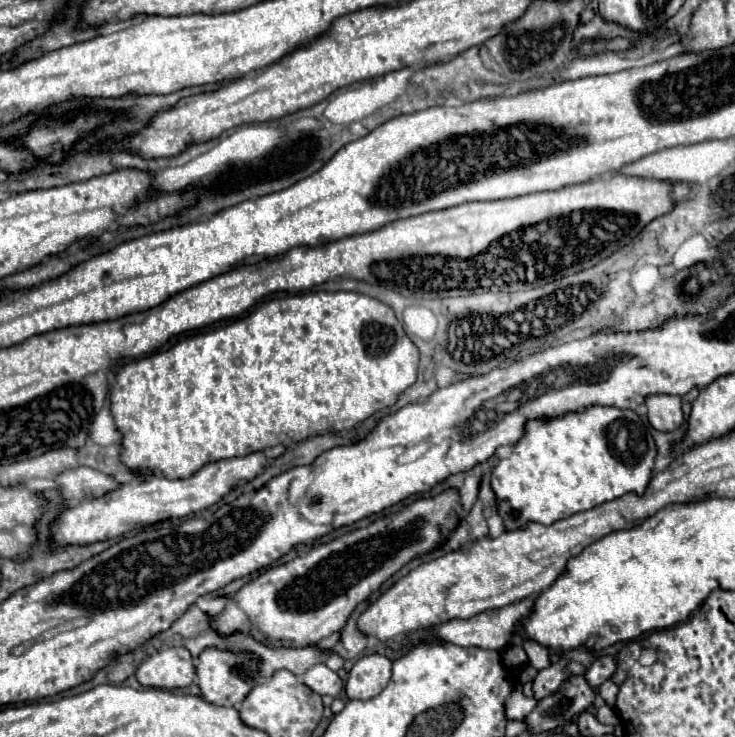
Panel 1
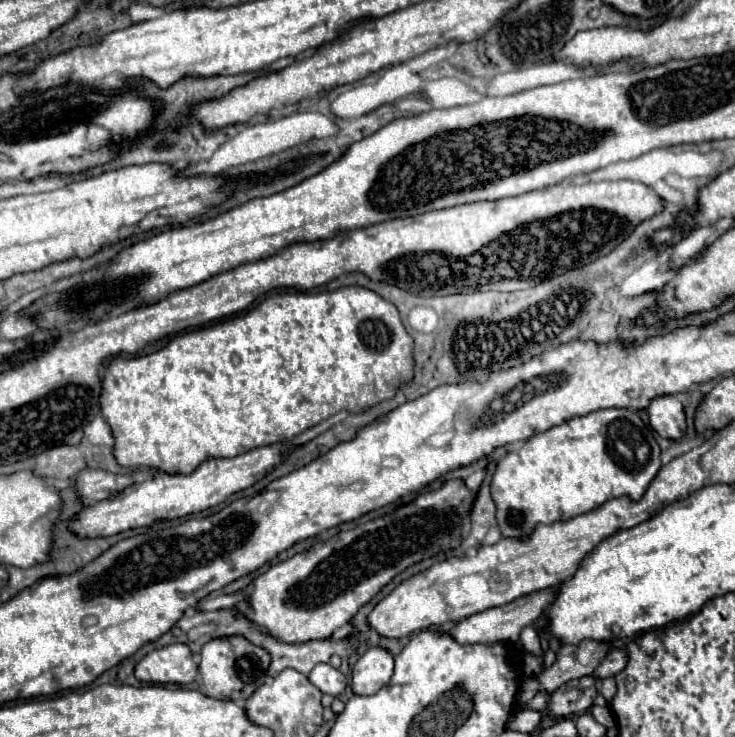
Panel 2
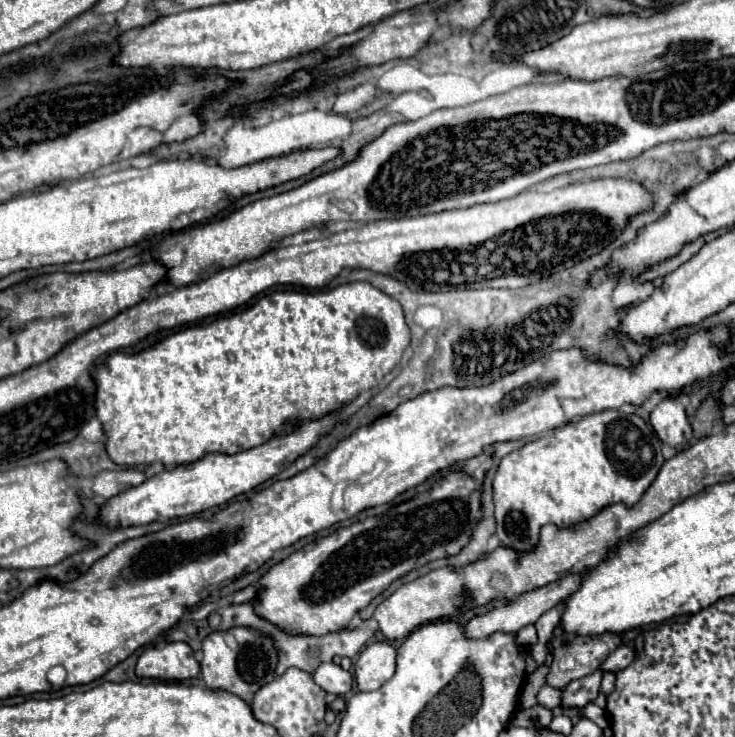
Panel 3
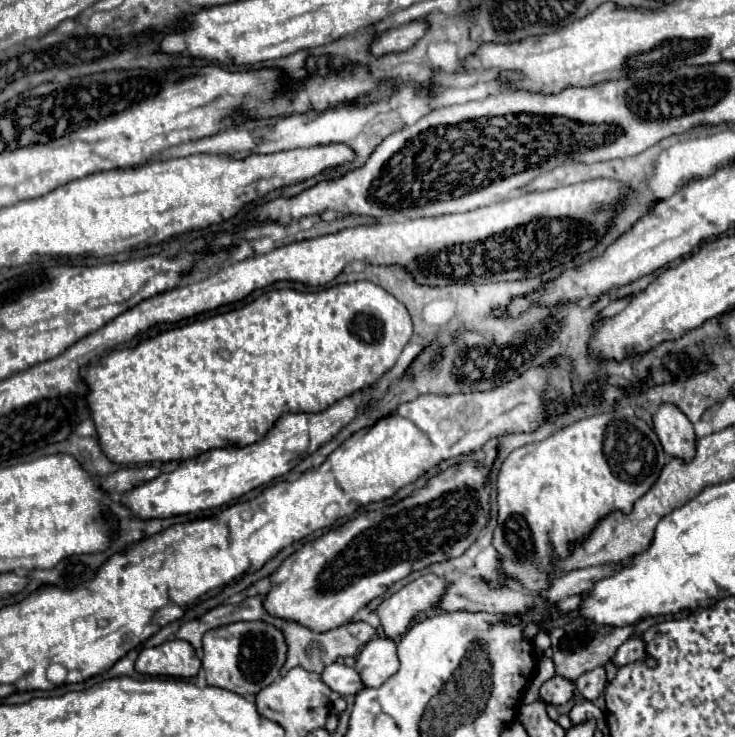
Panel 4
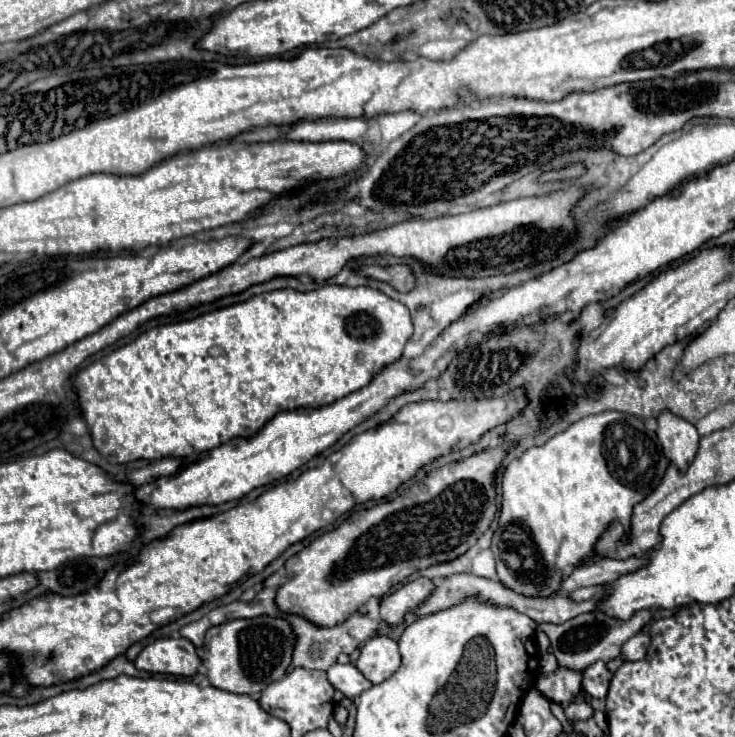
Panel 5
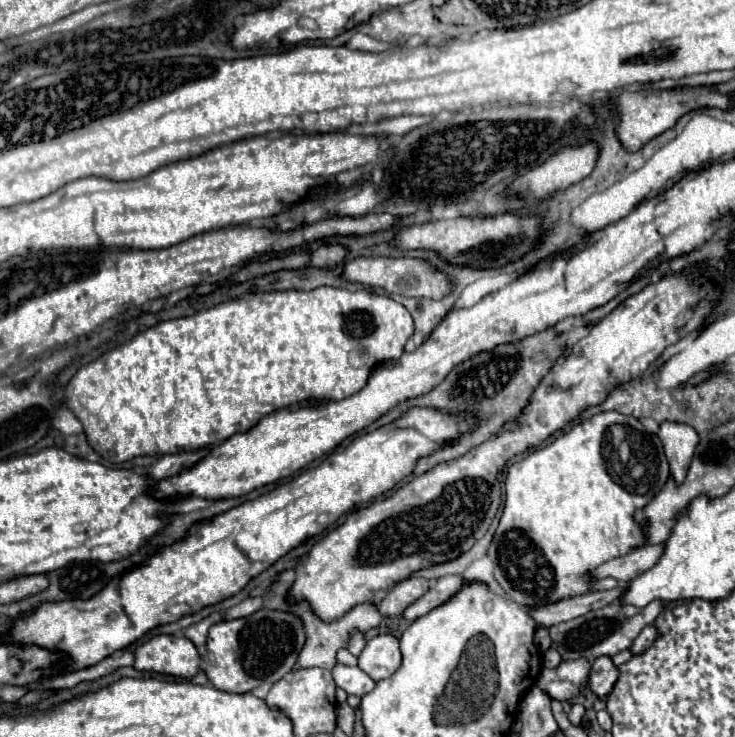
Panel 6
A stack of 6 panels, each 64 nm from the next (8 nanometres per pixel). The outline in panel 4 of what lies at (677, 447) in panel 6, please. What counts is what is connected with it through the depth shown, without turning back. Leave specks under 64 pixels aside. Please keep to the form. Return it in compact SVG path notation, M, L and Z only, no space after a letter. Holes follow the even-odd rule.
M662 404L654 414L654 432L668 456L690 462L696 456L696 434L692 422L672 404Z

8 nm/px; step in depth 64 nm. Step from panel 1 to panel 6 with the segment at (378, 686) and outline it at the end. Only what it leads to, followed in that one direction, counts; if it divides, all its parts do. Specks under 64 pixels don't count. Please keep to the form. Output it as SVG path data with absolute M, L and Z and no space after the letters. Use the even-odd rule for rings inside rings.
M392 634L374 636L358 656L358 666L376 682L390 678L400 668L400 664L400 642Z

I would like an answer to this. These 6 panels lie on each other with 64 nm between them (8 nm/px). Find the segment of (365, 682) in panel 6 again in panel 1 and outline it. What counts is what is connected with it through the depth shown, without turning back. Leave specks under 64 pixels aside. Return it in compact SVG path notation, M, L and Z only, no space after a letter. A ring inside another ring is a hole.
M316 664L316 666L312 666L306 674L304 674L304 684L308 686L308 688L312 688L314 692L318 692L318 694L330 694L330 696L338 696L340 694L340 690L344 688L344 682L342 682L342 678L334 672L334 670L330 670L326 664Z

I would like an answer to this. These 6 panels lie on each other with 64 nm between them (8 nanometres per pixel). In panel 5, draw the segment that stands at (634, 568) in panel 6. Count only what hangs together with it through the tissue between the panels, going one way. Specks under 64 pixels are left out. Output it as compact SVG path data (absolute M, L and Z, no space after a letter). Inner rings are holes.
M630 556L630 560L596 560L594 564L574 570L574 574L564 580L560 594L568 596L570 592L574 592L576 588L582 588L582 586L618 580L618 576L622 576L622 572L634 572L634 568L642 568L642 564L646 564L646 556L642 556L642 558Z

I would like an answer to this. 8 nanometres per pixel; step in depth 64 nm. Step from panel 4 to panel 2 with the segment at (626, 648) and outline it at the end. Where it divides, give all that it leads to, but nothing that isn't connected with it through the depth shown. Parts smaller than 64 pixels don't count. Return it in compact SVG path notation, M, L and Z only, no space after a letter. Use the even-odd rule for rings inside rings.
M612 650L602 662L600 666L594 670L596 678L608 678L614 676L618 672L622 672L622 668L626 668L628 664L628 654L624 650Z

